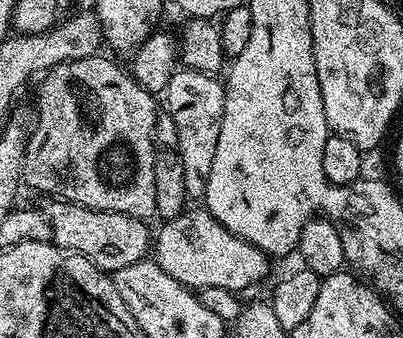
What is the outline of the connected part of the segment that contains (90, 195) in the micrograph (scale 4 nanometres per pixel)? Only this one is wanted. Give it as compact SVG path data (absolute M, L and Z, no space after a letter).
M99 53L87 59L73 59L67 63L61 63L49 68L41 76L42 84L38 87L38 120L34 123L34 129L29 132L26 141L26 155L23 157L22 178L25 186L35 187L38 191L50 195L46 197L57 197L68 203L78 203L81 207L87 207L93 211L115 211L131 215L137 219L149 220L156 212L156 169L154 168L154 126L160 114L159 108L154 108L155 96L144 90L141 85L133 79L133 76L125 70L122 71L110 59L105 59L105 54Z

